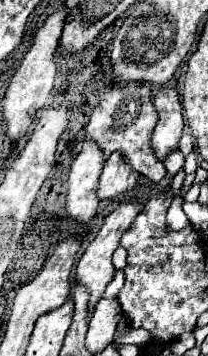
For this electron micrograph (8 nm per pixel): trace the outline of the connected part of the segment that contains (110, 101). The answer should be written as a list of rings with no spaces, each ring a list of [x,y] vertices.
[[[125,84],[125,86],[113,86],[107,90],[95,110],[91,112],[89,124],[85,126],[85,134],[89,138],[95,138],[99,148],[105,152],[105,156],[113,152],[121,152],[125,160],[143,176],[147,176],[153,182],[159,182],[167,170],[163,162],[159,162],[151,148],[151,134],[157,124],[159,116],[153,106],[153,92],[147,84]]]

